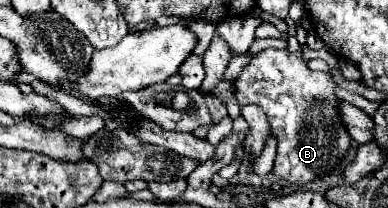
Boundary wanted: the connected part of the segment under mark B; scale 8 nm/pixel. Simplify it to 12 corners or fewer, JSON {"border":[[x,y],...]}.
{"border":[[267,48],[233,82],[277,138],[273,172],[327,176],[353,140],[327,72]]}

